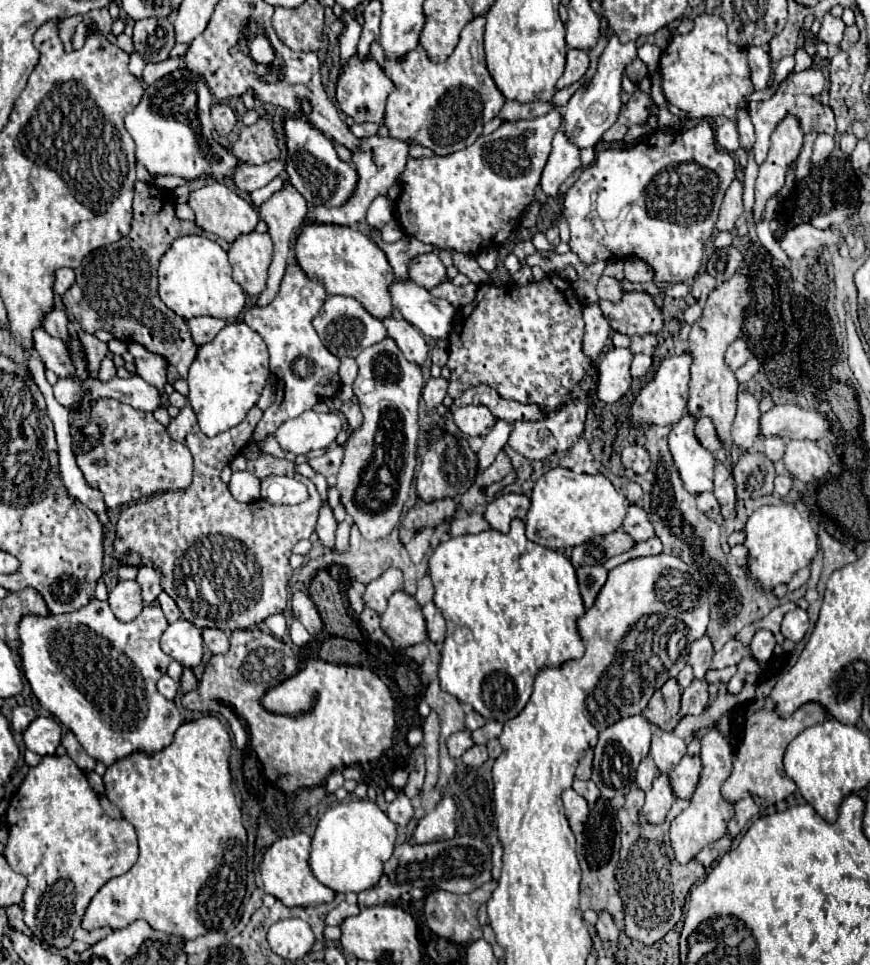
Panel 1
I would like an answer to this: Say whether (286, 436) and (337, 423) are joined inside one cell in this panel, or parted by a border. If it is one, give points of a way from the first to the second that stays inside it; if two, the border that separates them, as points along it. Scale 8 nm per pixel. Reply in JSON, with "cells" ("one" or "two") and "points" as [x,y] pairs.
{"cells":"one","points":[[326,425]]}

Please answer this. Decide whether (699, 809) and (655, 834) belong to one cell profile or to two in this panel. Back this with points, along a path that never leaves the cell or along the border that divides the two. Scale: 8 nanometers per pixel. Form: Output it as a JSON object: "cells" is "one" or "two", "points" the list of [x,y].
{"cells":"two","points":[[690,798],[689,808],[681,811],[670,822],[669,837],[675,857],[679,863],[687,864],[691,859],[695,858]]}

